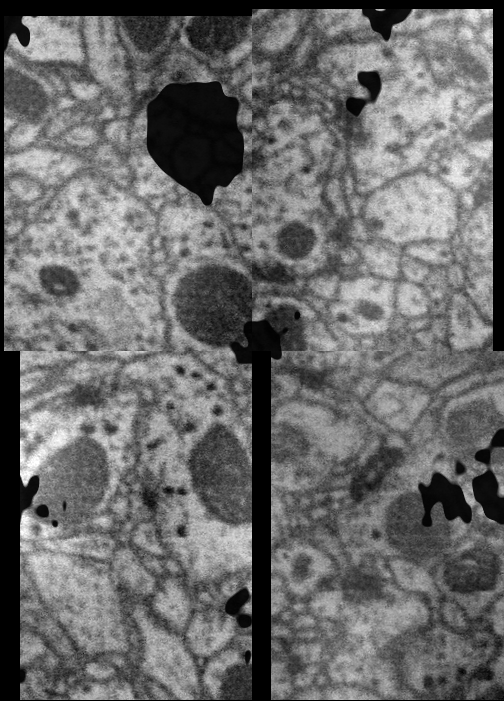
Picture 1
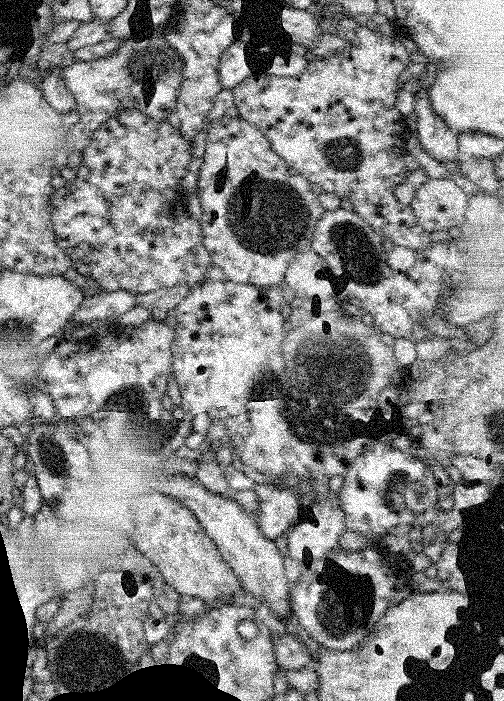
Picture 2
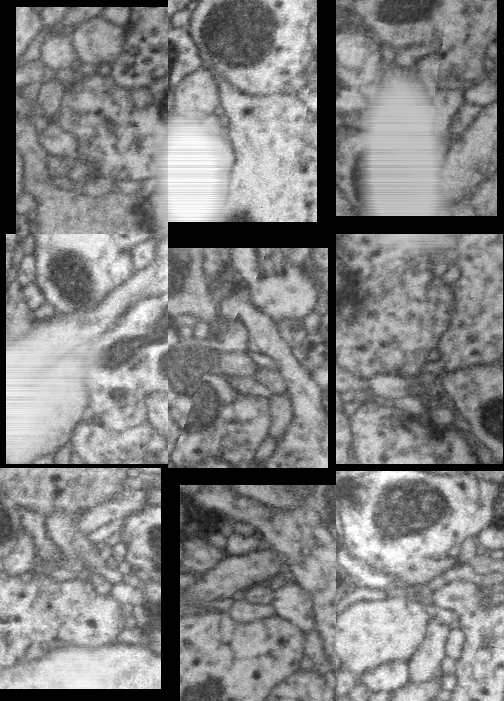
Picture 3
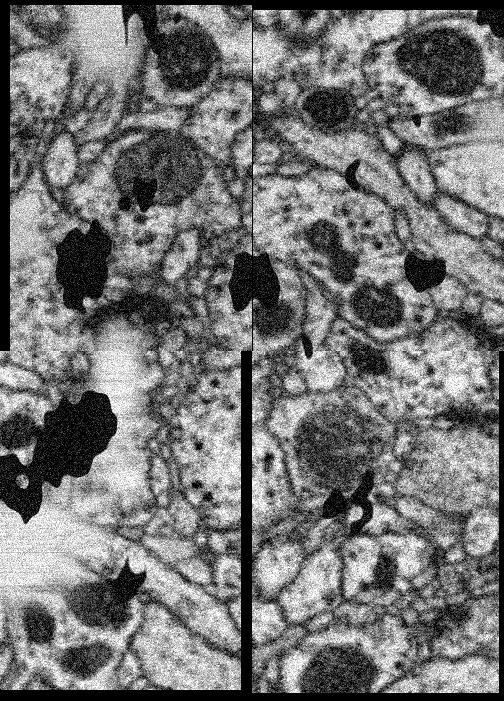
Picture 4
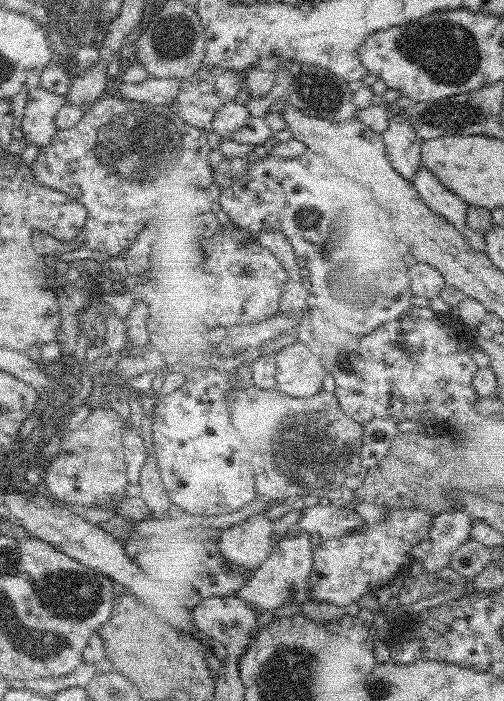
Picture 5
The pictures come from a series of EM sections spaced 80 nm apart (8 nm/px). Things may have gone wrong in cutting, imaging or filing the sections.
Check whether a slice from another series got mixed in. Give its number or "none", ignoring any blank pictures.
none

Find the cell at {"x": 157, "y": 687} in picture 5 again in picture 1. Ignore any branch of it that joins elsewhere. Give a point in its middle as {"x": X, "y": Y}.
{"x": 82, "y": 594}

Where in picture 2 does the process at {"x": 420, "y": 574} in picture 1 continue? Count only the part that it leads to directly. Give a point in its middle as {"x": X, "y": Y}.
{"x": 474, "y": 469}

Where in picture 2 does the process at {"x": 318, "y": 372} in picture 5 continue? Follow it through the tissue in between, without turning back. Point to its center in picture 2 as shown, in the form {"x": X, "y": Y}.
{"x": 309, "y": 275}

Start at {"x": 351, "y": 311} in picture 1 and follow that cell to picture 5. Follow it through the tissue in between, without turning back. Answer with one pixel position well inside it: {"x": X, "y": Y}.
{"x": 426, "y": 282}

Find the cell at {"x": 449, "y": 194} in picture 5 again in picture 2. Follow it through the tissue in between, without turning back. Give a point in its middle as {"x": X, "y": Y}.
{"x": 471, "y": 145}

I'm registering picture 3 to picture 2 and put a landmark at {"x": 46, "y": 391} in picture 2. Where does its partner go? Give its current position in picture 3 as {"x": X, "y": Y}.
{"x": 144, "y": 242}

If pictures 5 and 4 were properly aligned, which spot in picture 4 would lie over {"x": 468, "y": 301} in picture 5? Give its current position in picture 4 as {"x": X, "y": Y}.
{"x": 491, "y": 307}

